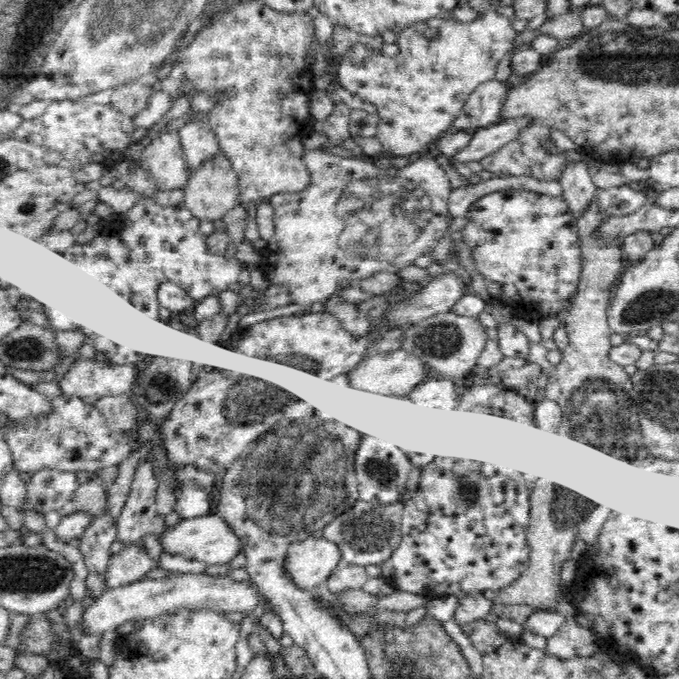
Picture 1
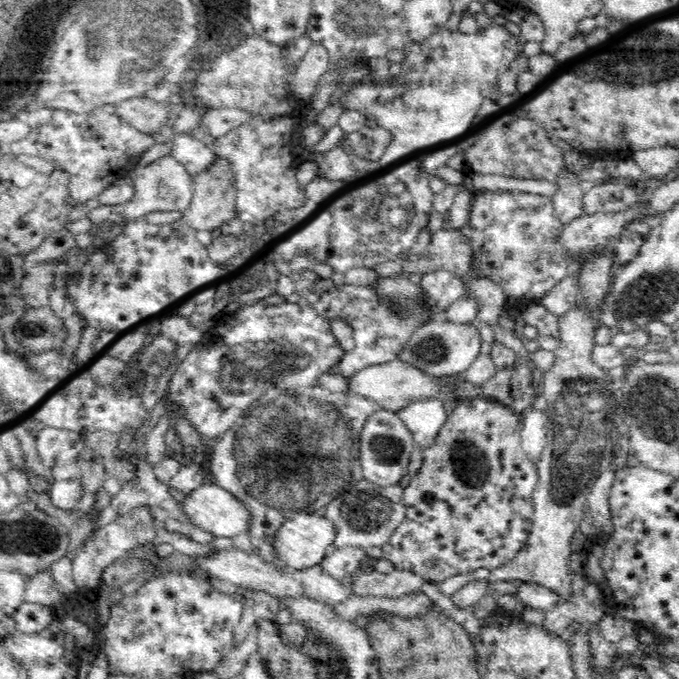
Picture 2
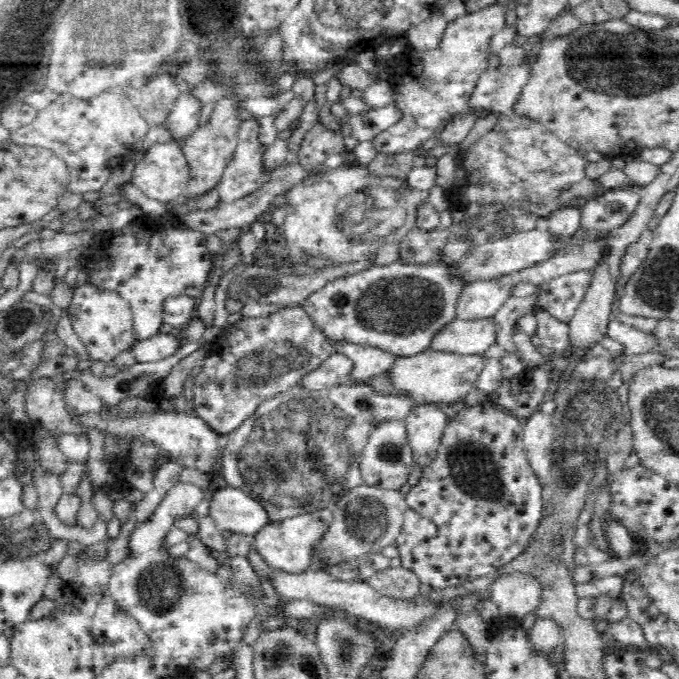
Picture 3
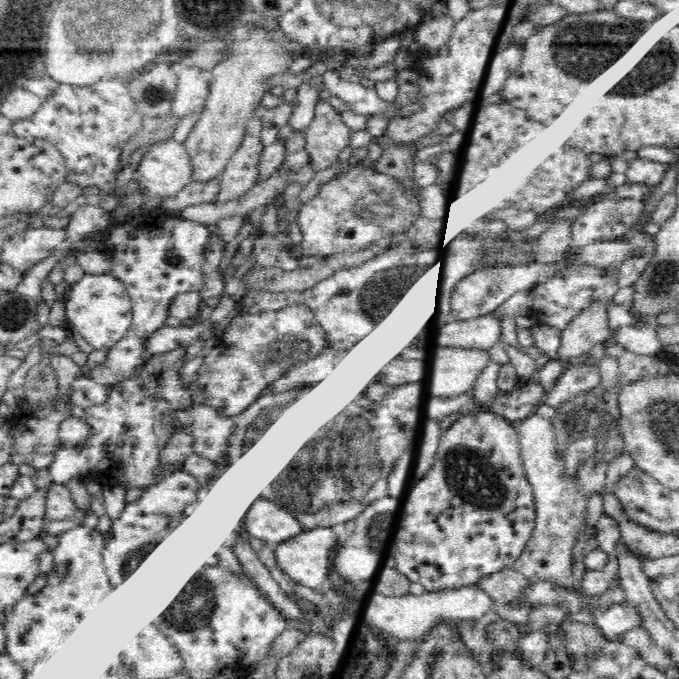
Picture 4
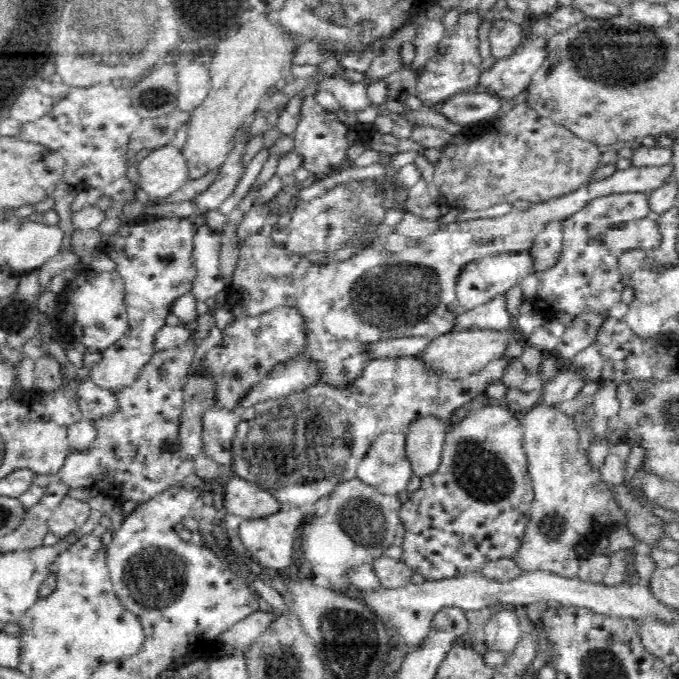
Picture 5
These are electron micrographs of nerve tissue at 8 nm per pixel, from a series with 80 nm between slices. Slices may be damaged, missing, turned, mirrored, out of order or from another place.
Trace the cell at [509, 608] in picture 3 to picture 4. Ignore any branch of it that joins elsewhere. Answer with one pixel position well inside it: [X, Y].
[508, 590]

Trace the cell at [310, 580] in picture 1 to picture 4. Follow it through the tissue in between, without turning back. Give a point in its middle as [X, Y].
[310, 558]

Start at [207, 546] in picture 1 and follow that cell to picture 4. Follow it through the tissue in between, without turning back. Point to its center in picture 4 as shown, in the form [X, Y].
[264, 521]

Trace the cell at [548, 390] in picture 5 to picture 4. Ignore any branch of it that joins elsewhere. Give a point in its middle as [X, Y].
[579, 379]

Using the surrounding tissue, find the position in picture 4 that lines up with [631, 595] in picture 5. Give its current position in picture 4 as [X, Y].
[635, 605]

